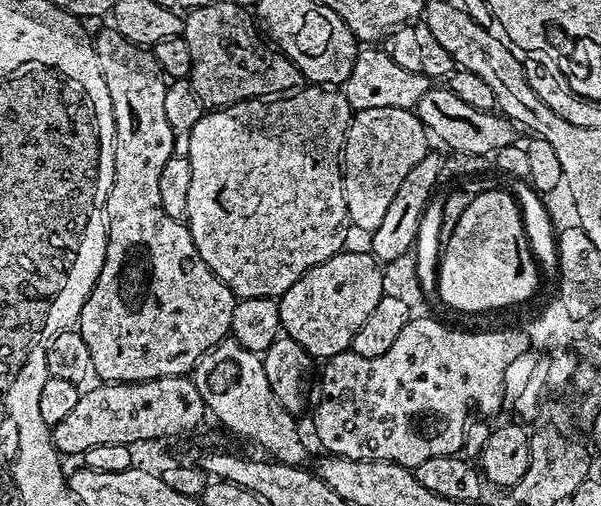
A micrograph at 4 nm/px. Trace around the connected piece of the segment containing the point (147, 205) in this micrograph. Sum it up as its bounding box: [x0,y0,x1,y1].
[77,26,237,384]

